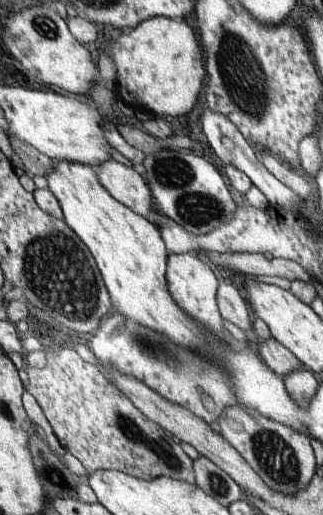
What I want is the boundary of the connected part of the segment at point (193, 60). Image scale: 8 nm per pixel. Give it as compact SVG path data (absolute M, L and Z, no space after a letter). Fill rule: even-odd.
M152 17L147 21L142 21L135 29L132 29L131 32L128 32L128 34L124 33L120 36L120 39L112 46L111 57L113 58L114 64L117 68L116 83L118 84L119 90L127 97L128 104L146 110L146 112L150 113L153 117L184 116L184 114L188 114L190 108L192 108L192 106L196 104L196 100L198 100L198 94L200 94L200 90L202 90L202 80L204 80L207 75L203 50L199 39L196 38L194 30L188 26L186 20L180 20L180 18L173 20L168 17Z

